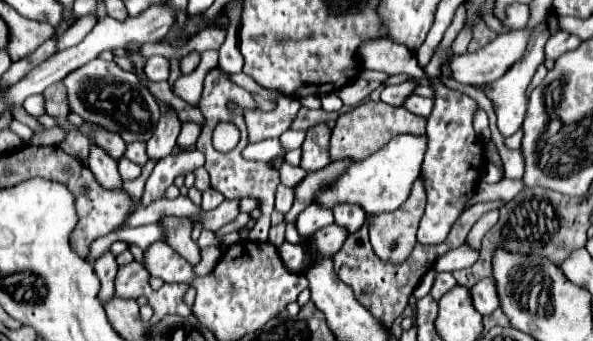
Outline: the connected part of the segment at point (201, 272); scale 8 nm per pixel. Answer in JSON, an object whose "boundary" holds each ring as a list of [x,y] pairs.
{"boundary":[[[207,246],[207,248],[201,248],[201,262],[193,266],[193,272],[197,276],[205,276],[209,274],[209,270],[215,268],[215,262],[221,258],[221,250],[217,246]]]}

